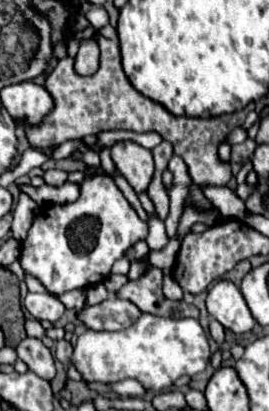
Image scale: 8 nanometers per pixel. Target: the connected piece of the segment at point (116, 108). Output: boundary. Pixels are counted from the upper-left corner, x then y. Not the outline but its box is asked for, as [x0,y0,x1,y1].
[16,39,248,187]

